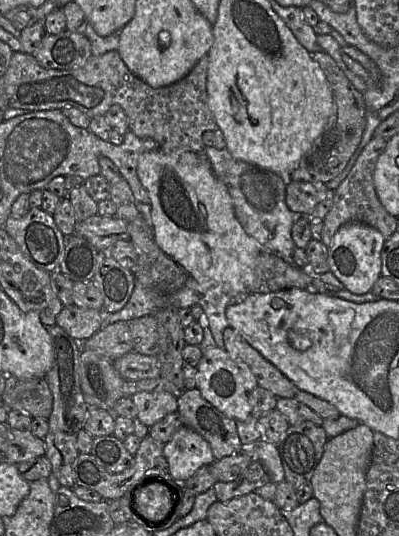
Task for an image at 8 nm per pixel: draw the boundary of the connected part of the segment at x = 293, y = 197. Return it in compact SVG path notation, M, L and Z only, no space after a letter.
M288 182L286 204L294 213L308 214L324 198L328 190L321 182Z

